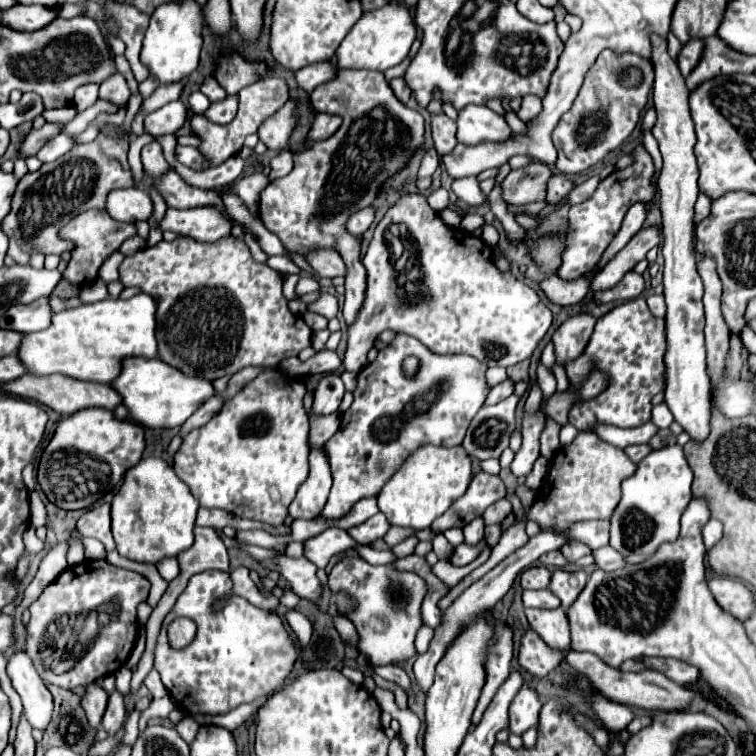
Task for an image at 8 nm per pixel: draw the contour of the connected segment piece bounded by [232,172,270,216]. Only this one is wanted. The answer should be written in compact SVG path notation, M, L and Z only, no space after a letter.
M254 172L238 182L234 182L232 190L238 192L238 196L242 198L242 202L250 208L250 212L256 216L258 214L258 196L262 192L262 188L266 188L268 184L268 176L264 172Z

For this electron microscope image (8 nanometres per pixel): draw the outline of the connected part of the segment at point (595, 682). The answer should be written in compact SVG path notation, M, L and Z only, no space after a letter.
M572 648L566 654L566 662L580 674L584 674L592 686L604 694L610 700L628 704L628 706L638 706L638 708L646 708L646 710L672 710L672 712L682 712L688 710L696 698L696 692L674 684L670 678L666 678L660 672L654 670L644 670L644 672L622 672L618 668L610 668L608 664L602 664L602 660L598 660L598 656L590 654L590 652L574 652Z

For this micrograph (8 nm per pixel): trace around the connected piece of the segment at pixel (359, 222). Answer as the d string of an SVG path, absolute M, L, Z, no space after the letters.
M372 206L362 208L362 210L356 212L356 214L352 216L352 220L348 222L348 230L350 230L352 234L364 234L364 232L370 228L370 224L374 222L374 214L376 214L376 210L374 210Z

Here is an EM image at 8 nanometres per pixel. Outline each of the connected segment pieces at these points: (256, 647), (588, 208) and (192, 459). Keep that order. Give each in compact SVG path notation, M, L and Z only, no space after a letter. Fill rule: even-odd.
M210 570L194 574L188 580L188 588L178 596L174 608L164 618L154 668L160 672L164 686L180 710L192 714L226 714L284 684L296 658L298 650L282 618L236 596L228 572ZM216 600L224 600L220 610L214 610ZM180 616L194 620L198 630L186 648L174 650L168 642L168 624Z
M642 144L636 147L632 154L635 160L628 170L612 172L608 178L604 178L598 184L598 188L590 200L570 208L570 218L568 218L570 232L568 232L566 248L562 252L562 266L558 268L560 278L574 280L574 278L582 276L584 272L588 272L590 268L594 268L596 262L600 260L602 252L612 242L614 234L620 230L628 208L634 202L643 201L647 198L648 203L654 198L654 189L650 185L650 174L654 172L651 156ZM620 174L626 174L626 176L620 176Z
M266 368L258 378L246 384L224 408L202 428L192 430L178 452L174 454L174 470L188 484L200 508L220 508L240 518L282 526L288 516L288 506L294 500L298 486L308 476L308 414L302 406L306 386L302 380L284 376L278 368Z

